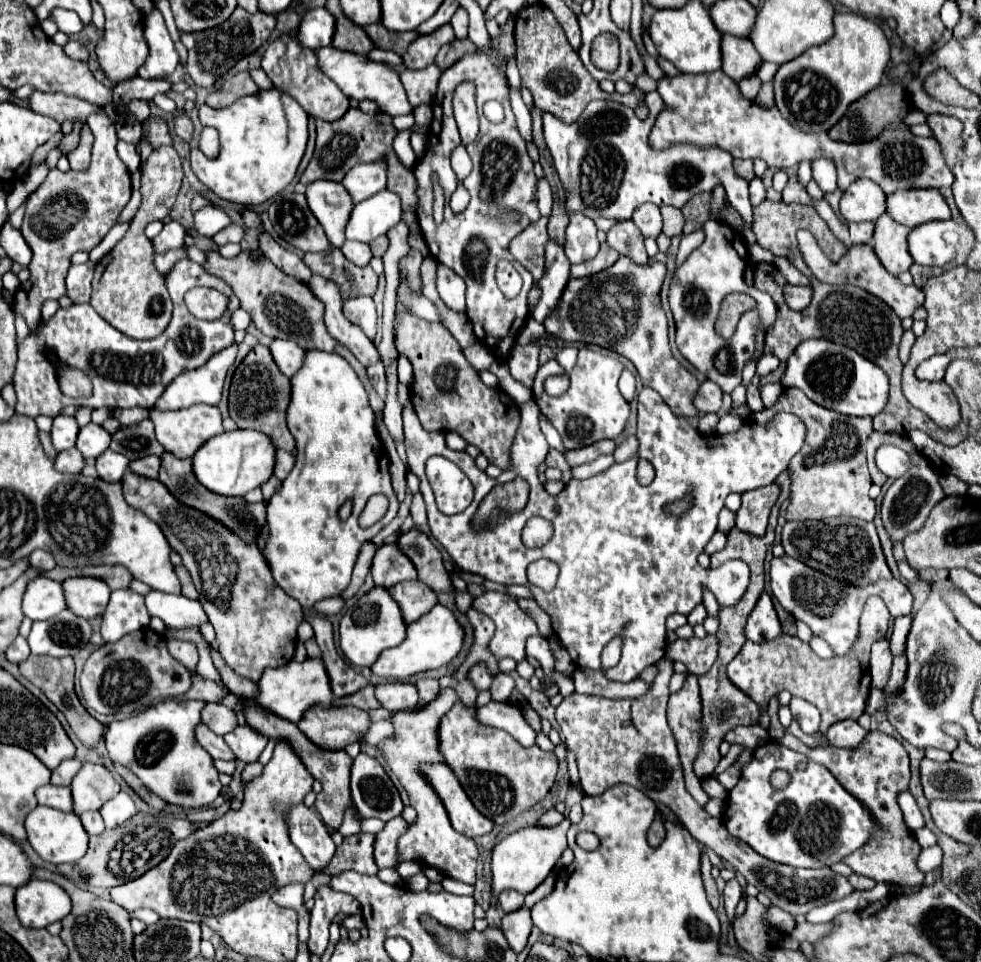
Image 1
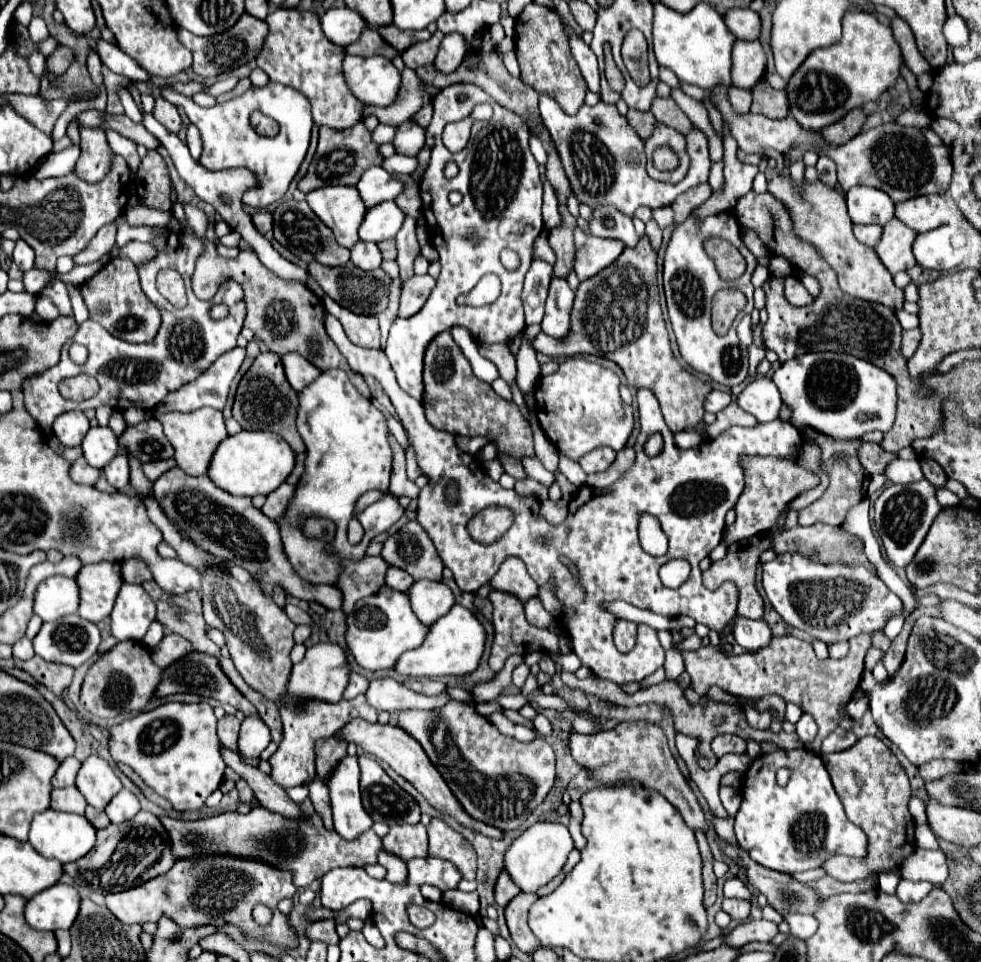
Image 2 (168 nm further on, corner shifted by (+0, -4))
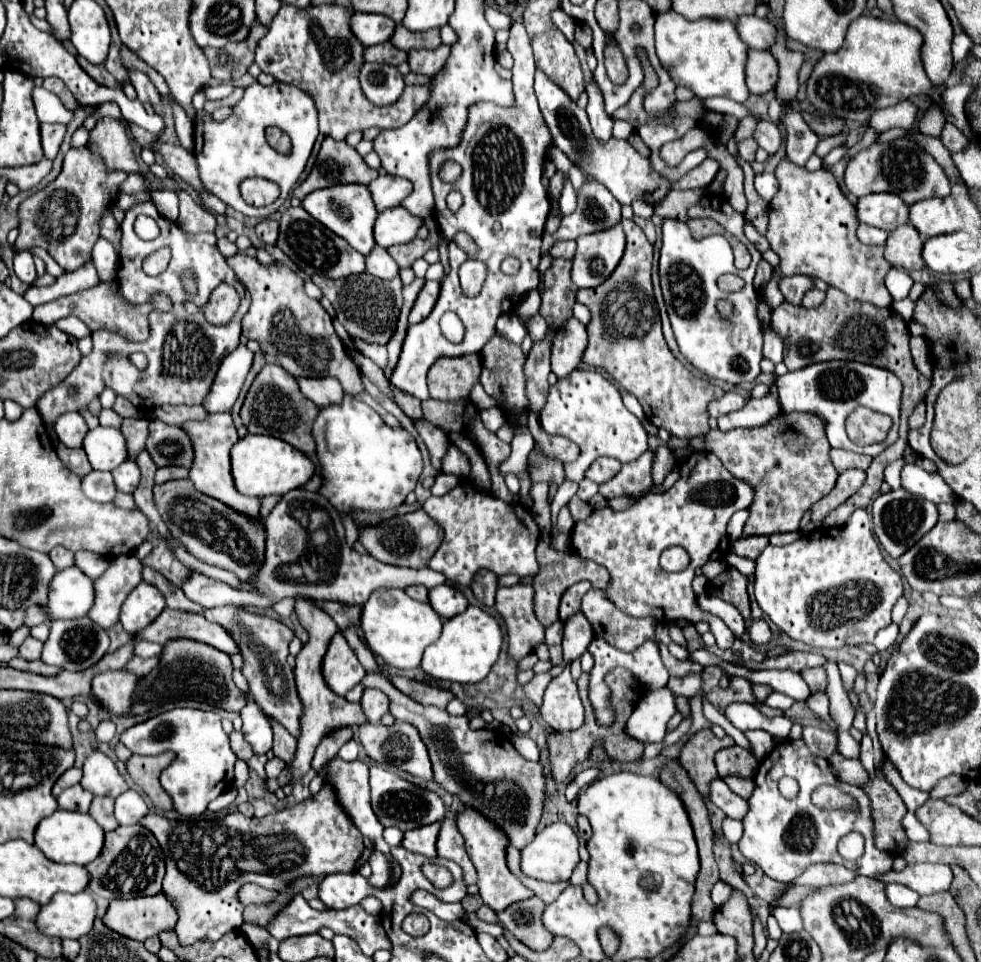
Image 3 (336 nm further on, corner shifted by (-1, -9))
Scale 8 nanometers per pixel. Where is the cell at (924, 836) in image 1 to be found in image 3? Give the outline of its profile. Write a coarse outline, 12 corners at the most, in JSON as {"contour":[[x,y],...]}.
{"contour":[[906,813],[902,827],[912,841],[928,841],[928,831],[914,813]]}

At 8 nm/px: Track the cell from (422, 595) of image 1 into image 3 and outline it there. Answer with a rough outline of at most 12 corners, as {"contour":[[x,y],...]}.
{"contour":[[456,585],[430,589],[430,605],[444,619],[464,613],[468,599]]}

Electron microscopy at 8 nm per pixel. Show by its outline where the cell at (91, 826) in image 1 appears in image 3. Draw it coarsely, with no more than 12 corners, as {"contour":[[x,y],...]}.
{"contour":[[94,797],[90,815],[104,831],[118,827],[114,799]]}

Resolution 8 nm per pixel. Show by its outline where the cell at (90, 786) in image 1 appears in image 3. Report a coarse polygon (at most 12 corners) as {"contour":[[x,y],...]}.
{"contour":[[102,751],[86,757],[80,785],[96,797],[128,791],[114,761]]}

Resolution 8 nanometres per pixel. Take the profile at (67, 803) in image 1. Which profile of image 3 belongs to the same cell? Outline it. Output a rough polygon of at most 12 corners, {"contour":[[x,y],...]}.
{"contour":[[72,785],[58,797],[68,811],[86,813],[94,795]]}

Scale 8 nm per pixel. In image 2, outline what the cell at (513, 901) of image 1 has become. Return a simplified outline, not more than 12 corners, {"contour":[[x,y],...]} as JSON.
{"contour":[[503,870],[495,884],[495,902],[505,908],[521,890]]}

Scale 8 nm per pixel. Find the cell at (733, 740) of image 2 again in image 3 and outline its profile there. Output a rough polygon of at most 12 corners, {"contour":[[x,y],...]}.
{"contour":[[734,745],[716,753],[722,779],[754,777],[758,761]]}

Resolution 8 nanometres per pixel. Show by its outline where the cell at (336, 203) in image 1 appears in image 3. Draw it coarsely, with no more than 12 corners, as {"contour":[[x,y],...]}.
{"contour":[[368,185],[312,191],[302,207],[356,251],[374,249]]}

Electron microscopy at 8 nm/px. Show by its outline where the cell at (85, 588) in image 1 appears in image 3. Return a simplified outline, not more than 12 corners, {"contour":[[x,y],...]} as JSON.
{"contour":[[120,555],[94,581],[88,617],[102,629],[118,623],[128,593],[142,581],[136,555]]}

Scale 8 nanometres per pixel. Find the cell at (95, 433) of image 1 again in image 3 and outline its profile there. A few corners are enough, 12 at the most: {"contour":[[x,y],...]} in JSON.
{"contour":[[98,425],[82,449],[96,471],[114,471],[128,459],[126,439]]}

